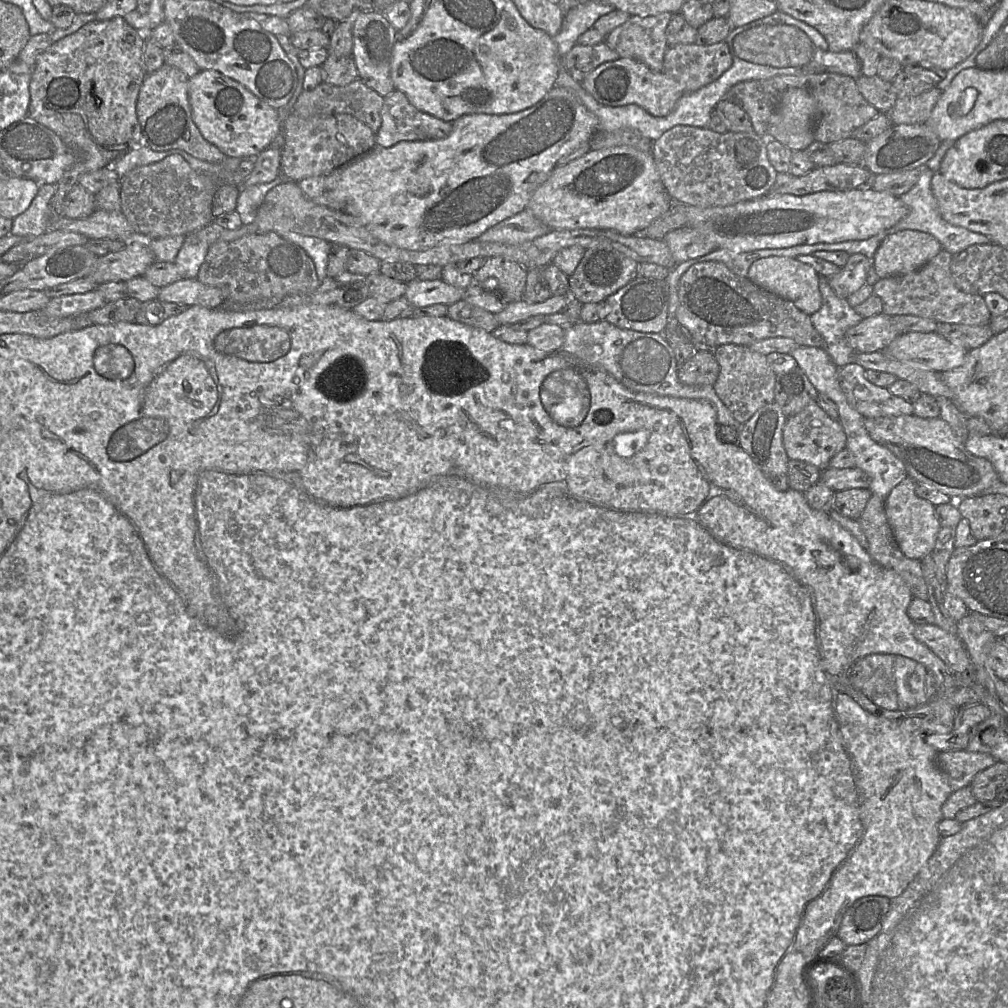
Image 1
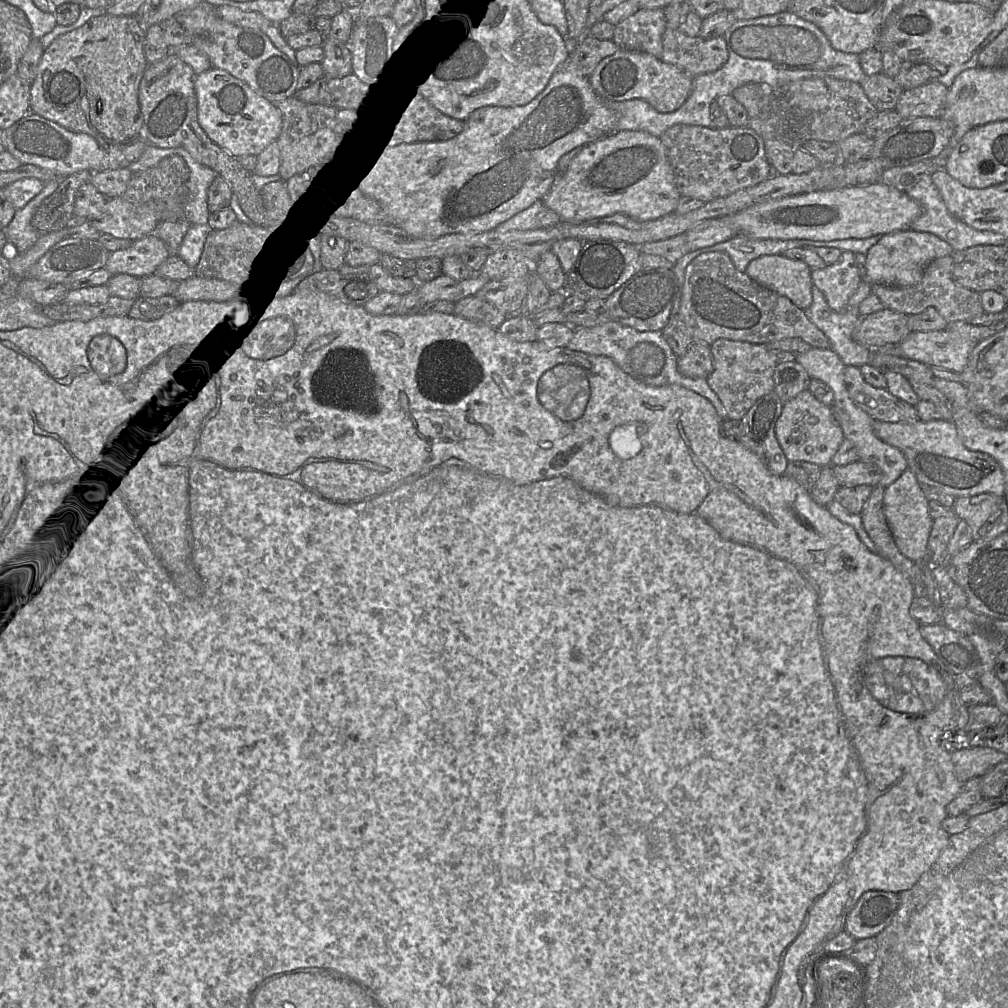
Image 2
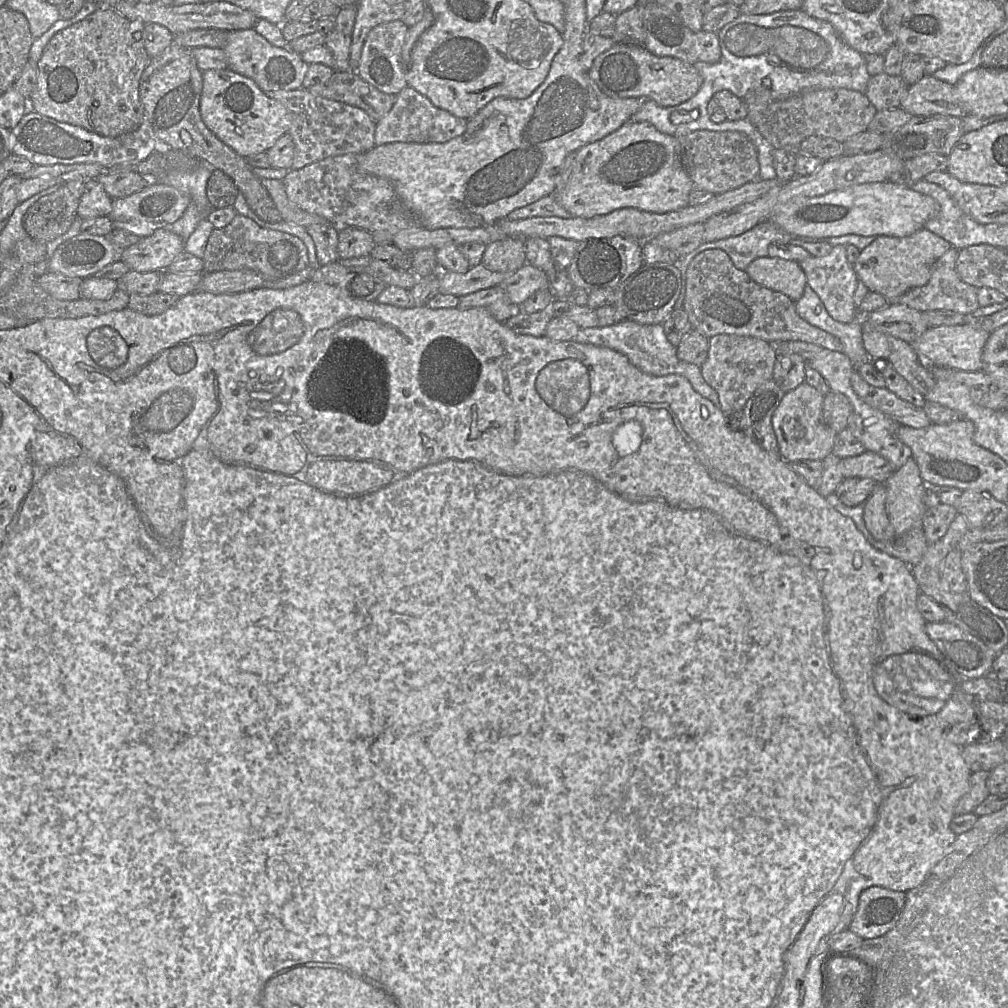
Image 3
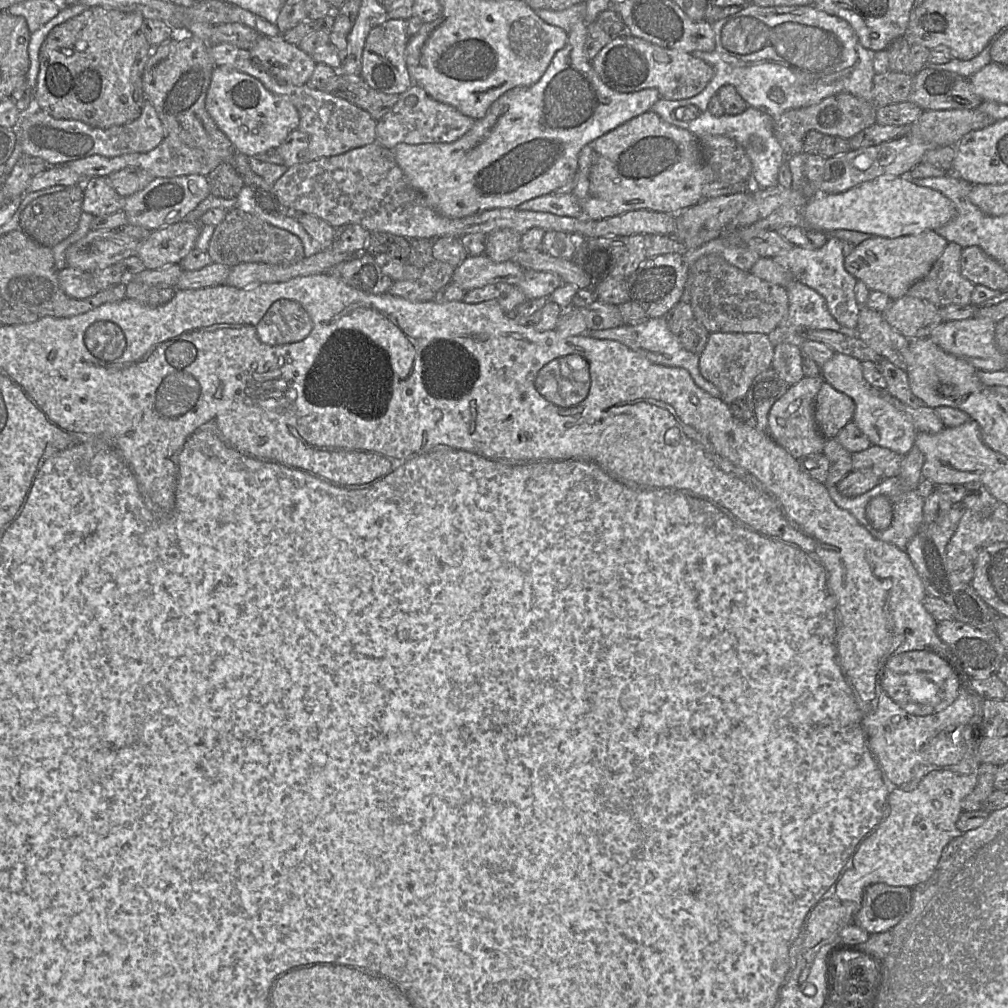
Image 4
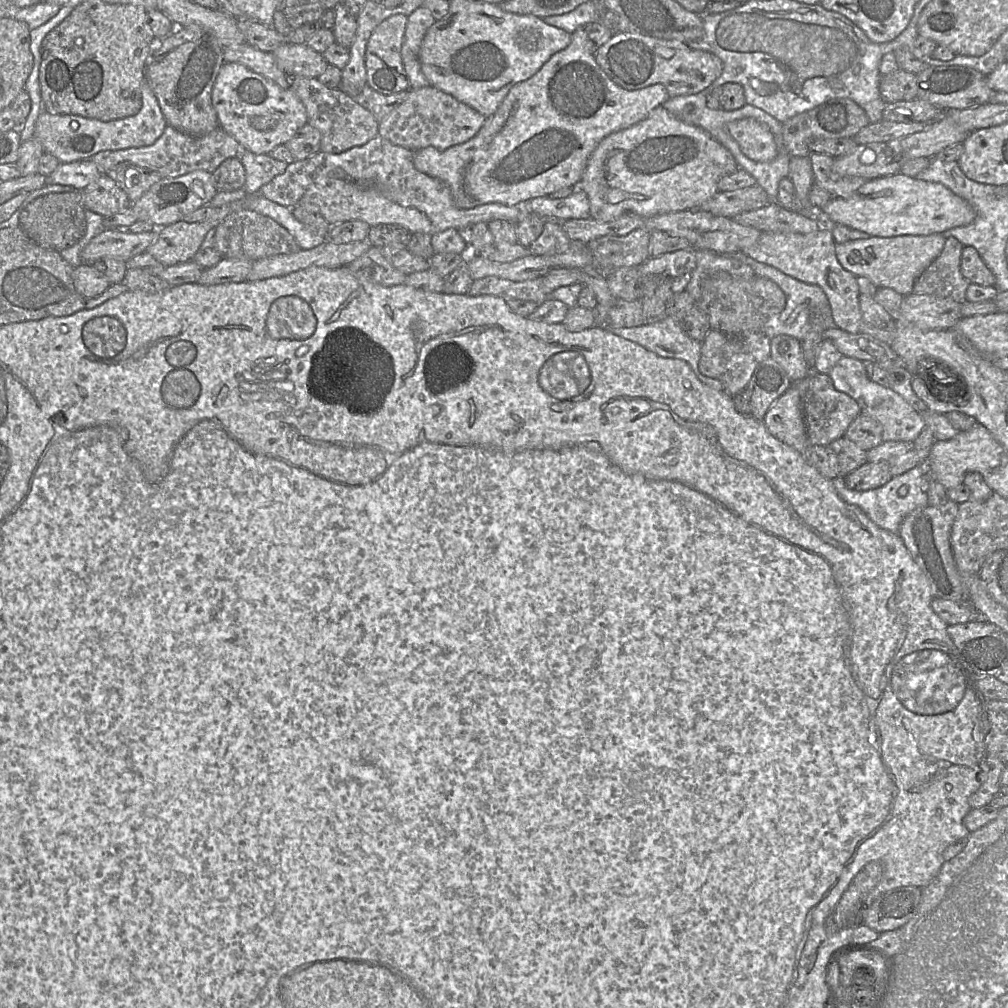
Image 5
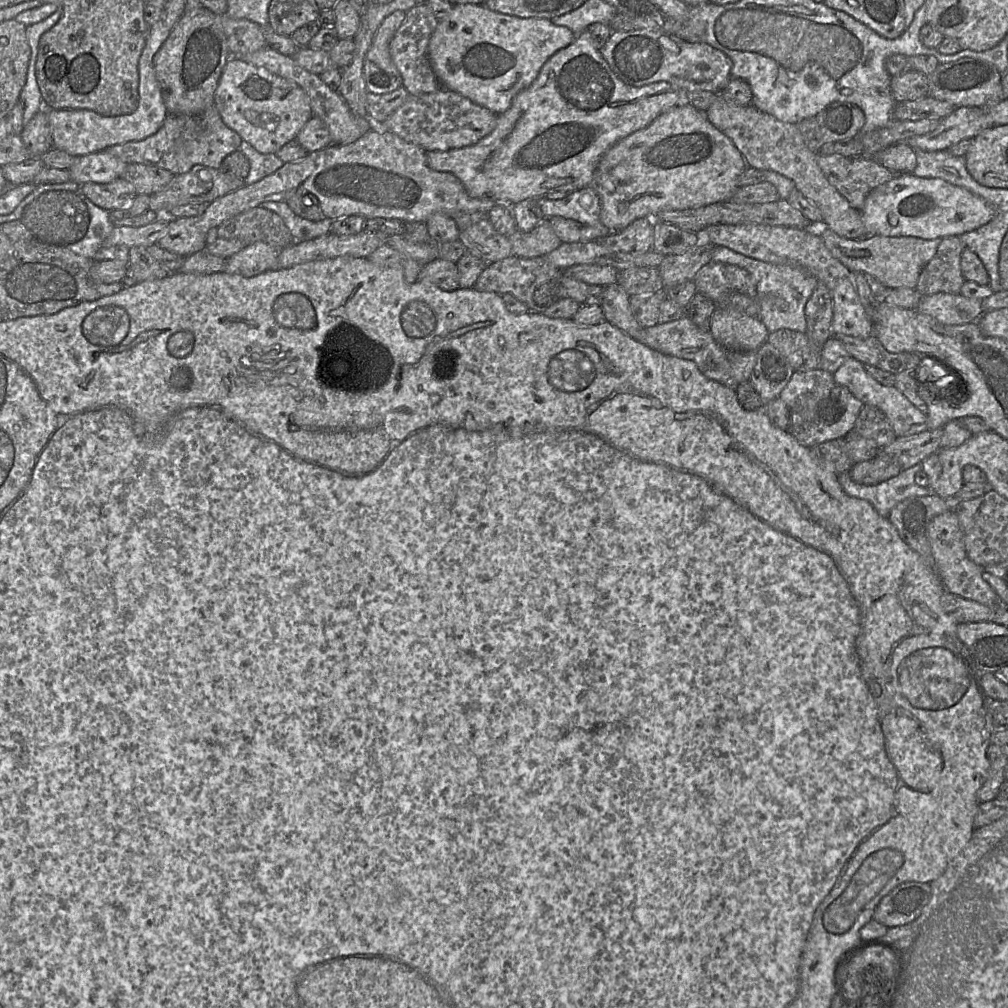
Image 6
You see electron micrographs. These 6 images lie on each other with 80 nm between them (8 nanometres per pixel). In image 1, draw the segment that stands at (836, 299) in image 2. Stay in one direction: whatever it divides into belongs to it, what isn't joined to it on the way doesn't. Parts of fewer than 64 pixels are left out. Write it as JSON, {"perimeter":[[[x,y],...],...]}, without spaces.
{"perimeter":[[[851,254],[838,273],[826,278],[835,294],[839,298],[847,299],[866,283],[870,265],[871,260],[863,254]]]}

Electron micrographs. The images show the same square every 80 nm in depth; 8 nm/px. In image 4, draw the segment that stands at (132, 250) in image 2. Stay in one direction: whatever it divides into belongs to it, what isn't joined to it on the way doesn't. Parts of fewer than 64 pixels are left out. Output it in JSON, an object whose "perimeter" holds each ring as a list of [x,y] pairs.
{"perimeter":[[[180,221],[162,227],[152,231],[141,242],[136,255],[147,270],[179,264],[190,251],[195,249],[200,231],[201,224],[190,221]]]}

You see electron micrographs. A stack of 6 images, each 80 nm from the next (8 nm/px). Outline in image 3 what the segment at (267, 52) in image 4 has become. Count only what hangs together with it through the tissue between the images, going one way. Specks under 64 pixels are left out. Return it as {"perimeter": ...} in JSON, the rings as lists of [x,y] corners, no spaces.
{"perimeter":[[[254,28],[230,31],[223,50],[228,68],[252,79],[263,91],[291,91],[303,87],[309,64],[302,60],[299,53],[272,45]]]}

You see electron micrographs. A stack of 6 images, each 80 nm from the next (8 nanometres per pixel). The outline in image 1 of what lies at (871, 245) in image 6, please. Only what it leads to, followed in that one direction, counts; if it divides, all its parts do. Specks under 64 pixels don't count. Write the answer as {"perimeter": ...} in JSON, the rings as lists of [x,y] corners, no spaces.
{"perimeter":[[[916,230],[888,233],[872,258],[879,278],[912,273],[934,258],[943,247],[931,234]]]}

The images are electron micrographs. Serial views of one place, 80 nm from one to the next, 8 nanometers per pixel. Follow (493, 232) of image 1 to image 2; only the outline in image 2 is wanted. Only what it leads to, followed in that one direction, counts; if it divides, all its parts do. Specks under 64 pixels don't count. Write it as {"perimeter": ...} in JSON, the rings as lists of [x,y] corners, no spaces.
{"perimeter":[[[539,200],[499,224],[495,230],[498,232],[508,232],[512,230],[549,229],[553,228],[560,221],[558,214],[549,209],[543,201]]]}

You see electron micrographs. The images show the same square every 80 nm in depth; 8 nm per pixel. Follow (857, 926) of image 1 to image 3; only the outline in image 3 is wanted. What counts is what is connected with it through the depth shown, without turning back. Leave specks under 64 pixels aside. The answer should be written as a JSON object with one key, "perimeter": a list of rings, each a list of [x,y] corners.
{"perimeter":[[[872,886],[860,894],[857,910],[848,927],[863,940],[885,936],[897,923],[906,893]]]}

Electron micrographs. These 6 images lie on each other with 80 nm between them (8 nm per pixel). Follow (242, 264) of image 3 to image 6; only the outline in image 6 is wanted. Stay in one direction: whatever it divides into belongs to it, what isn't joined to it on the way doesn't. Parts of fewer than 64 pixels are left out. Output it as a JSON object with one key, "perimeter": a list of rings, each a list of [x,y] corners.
{"perimeter":[[[256,207],[234,216],[217,227],[218,238],[236,239],[246,247],[265,242],[284,249],[294,243],[283,219],[266,208]]]}

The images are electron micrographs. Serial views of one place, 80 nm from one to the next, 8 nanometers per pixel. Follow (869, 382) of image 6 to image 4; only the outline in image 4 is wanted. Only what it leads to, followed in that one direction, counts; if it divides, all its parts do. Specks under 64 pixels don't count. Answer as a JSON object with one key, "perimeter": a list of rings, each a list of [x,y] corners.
{"perimeter":[[[834,353],[821,367],[821,376],[837,391],[848,395],[855,403],[852,421],[869,439],[871,445],[880,446],[905,456],[914,445],[917,430],[905,414],[885,397],[885,390],[870,385],[863,377],[861,361],[842,353]]]}

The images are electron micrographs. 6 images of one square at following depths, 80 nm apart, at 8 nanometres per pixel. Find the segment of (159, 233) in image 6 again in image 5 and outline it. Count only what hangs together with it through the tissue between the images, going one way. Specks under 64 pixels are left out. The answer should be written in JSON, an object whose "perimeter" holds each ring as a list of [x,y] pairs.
{"perimeter":[[[105,229],[96,235],[81,253],[82,264],[93,265],[103,258],[127,261],[139,255],[156,240],[158,229],[131,233],[128,230]]]}

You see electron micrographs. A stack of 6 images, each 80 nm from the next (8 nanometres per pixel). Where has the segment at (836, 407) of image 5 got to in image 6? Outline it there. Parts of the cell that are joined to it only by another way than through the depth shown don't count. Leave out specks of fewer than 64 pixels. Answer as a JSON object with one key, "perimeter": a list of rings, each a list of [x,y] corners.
{"perimeter":[[[822,369],[794,371],[778,398],[785,403],[789,411],[787,431],[800,444],[809,448],[838,439],[851,431],[863,406],[848,388],[835,382],[832,373]]]}

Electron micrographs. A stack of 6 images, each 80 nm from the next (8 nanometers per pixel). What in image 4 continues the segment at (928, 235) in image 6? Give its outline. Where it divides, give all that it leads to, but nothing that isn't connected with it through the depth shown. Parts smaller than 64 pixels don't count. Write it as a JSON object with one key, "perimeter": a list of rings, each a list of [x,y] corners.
{"perimeter":[[[904,175],[881,176],[841,193],[814,195],[803,207],[804,224],[813,229],[823,232],[853,230],[885,238],[935,231],[955,214],[955,206],[942,193],[918,186]]]}

